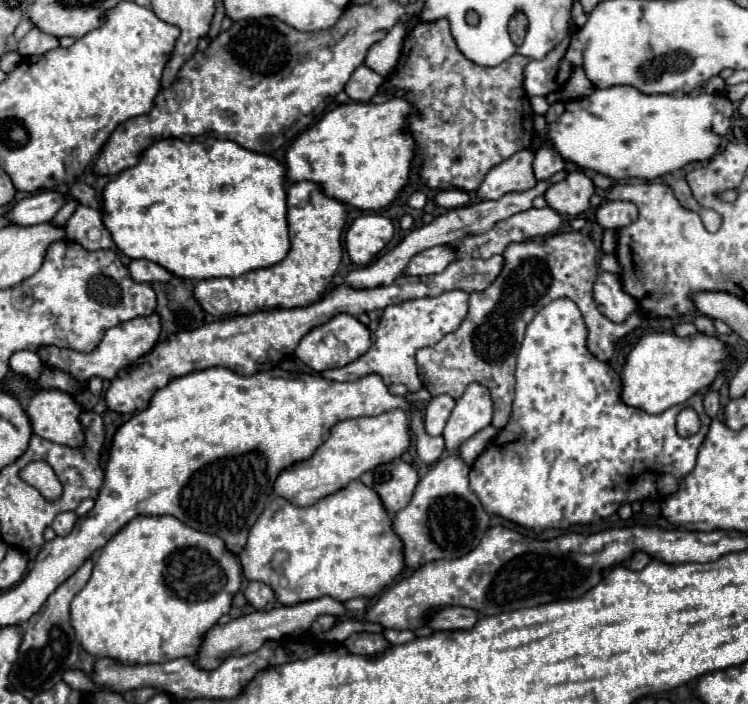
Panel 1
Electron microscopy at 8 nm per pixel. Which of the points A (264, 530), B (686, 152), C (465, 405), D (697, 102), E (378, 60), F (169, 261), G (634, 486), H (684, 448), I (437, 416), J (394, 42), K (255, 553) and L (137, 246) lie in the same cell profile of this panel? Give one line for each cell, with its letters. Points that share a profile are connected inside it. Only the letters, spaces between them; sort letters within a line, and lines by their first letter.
A K
B D
C
E J
F L
G H
I

